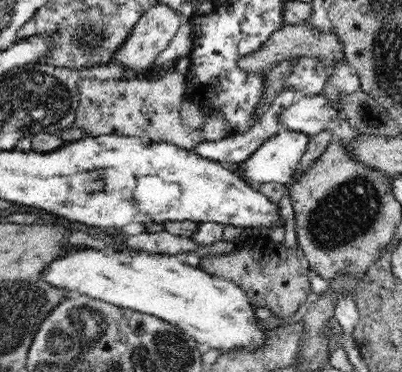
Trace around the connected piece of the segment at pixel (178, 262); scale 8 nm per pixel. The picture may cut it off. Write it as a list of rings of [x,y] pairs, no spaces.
[[[69,249],[69,253],[65,253],[65,257],[61,257],[60,260],[54,261],[45,271],[43,272],[43,279],[47,281],[47,283],[51,283],[51,285],[55,285],[55,287],[61,287],[61,289],[69,289],[69,291],[73,291],[73,294],[76,295],[85,295],[88,296],[89,298],[92,299],[97,299],[97,300],[102,300],[105,302],[108,302],[109,304],[115,305],[119,308],[128,308],[140,313],[145,313],[149,316],[157,316],[158,318],[161,318],[163,321],[169,322],[170,324],[173,324],[177,326],[178,328],[181,328],[186,334],[189,334],[189,336],[193,337],[197,342],[201,343],[207,343],[210,348],[215,348],[215,349],[221,349],[222,353],[223,352],[233,352],[233,351],[248,351],[249,348],[251,350],[254,350],[255,348],[261,348],[265,343],[267,343],[268,339],[268,331],[265,329],[265,332],[267,332],[267,335],[263,335],[263,331],[261,331],[261,327],[255,323],[255,314],[254,314],[254,307],[251,302],[249,302],[249,298],[247,298],[247,293],[245,293],[244,289],[241,289],[241,286],[235,285],[231,280],[227,280],[224,277],[216,277],[216,276],[211,276],[210,274],[207,274],[205,271],[202,271],[201,269],[195,269],[195,267],[189,266],[183,257],[178,256],[178,255],[168,255],[168,254],[155,254],[155,253],[148,253],[148,252],[143,252],[142,250],[133,250],[133,251],[113,251],[111,253],[110,251],[107,251],[107,249]]]

